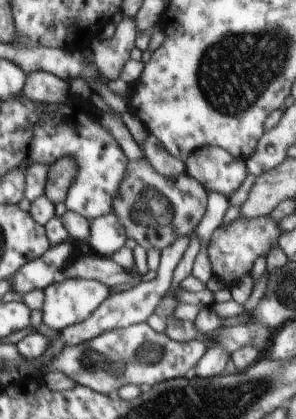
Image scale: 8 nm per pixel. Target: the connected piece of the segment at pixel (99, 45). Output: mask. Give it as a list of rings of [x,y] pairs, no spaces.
[[[123,17],[115,28],[112,38],[102,39],[89,45],[95,56],[95,66],[108,82],[116,80],[124,70],[124,64],[130,60],[130,52],[135,47],[137,37],[135,20]]]

